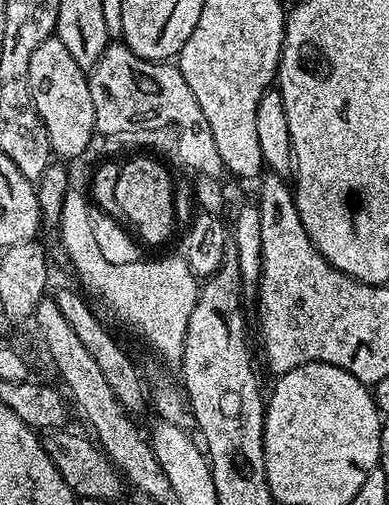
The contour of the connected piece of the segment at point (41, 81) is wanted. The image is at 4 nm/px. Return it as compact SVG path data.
M56 36L46 38L44 44L40 44L40 48L36 48L36 52L32 52L32 60L30 61L30 95L40 120L44 120L44 128L48 128L51 151L62 160L78 158L82 153L86 154L90 149L90 141L96 135L94 128L96 124L96 108L92 108L90 80L87 71L82 70L80 64L76 64L76 60L72 60L72 55L68 52L68 48L64 48L63 42Z

